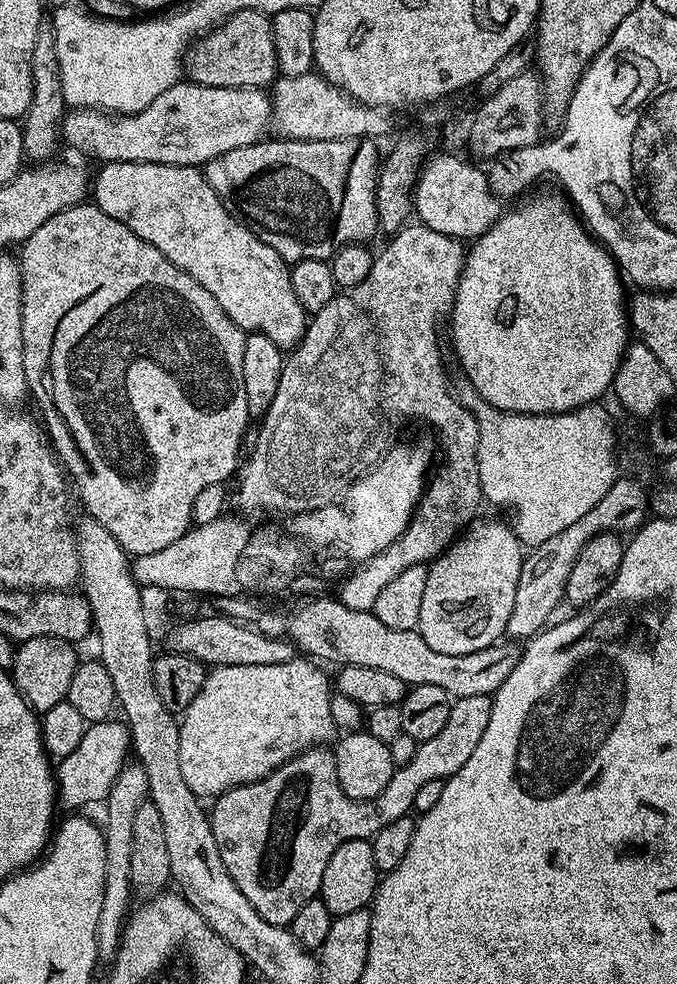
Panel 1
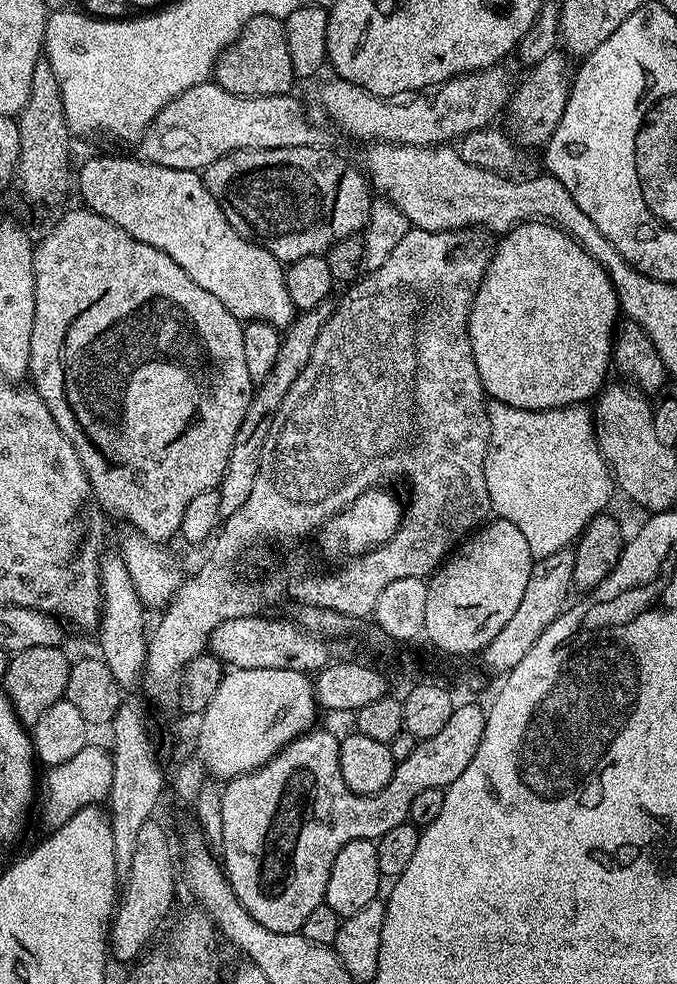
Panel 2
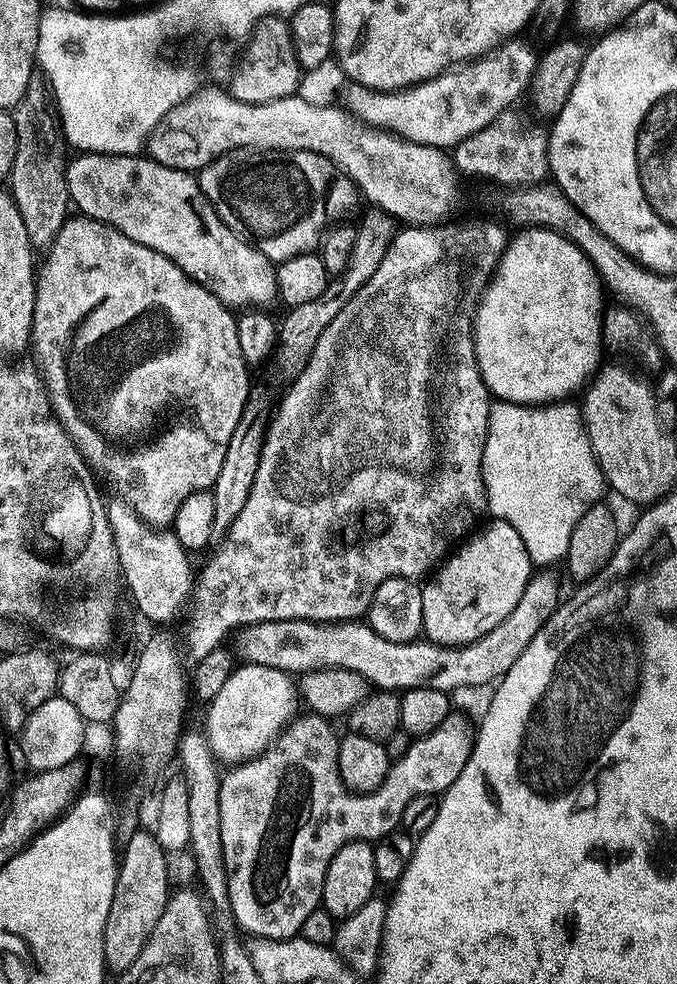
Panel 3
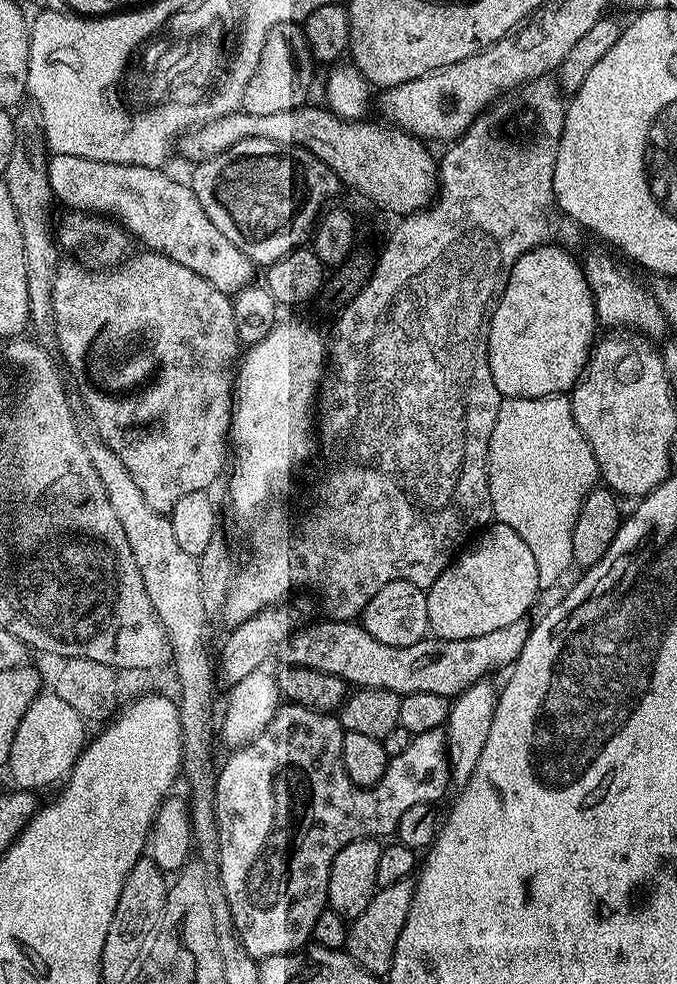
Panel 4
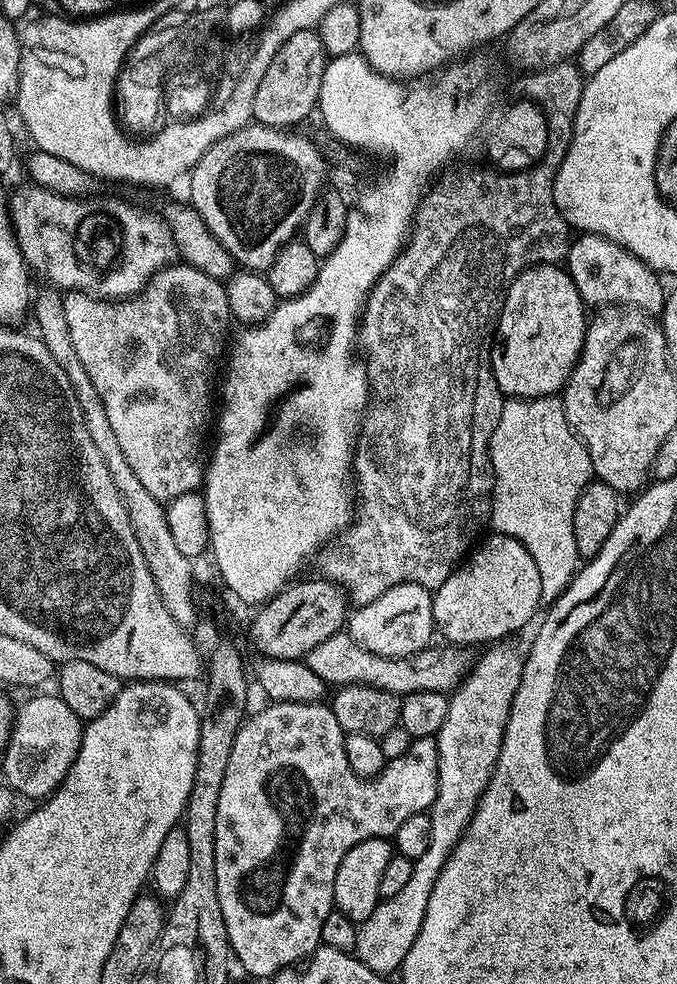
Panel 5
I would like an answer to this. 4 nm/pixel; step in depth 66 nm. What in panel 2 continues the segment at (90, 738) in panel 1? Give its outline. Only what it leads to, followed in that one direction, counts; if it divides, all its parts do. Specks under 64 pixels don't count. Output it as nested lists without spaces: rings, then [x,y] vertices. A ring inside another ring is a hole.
[[[88,742],[72,758],[61,764],[51,765],[45,772],[48,773],[45,776],[43,773],[38,784],[40,816],[49,824],[49,829],[55,830],[78,810],[95,805],[107,797],[112,781],[112,758],[105,749],[103,752],[98,745]]]

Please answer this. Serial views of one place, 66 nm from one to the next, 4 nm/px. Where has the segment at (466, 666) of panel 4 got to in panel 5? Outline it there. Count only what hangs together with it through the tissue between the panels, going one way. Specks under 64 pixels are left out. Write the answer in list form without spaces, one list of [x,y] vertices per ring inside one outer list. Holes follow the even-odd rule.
[[[344,630],[338,631],[325,641],[318,642],[318,646],[308,652],[306,662],[310,670],[314,670],[314,674],[318,674],[318,678],[322,678],[325,685],[369,684],[403,698],[416,692],[451,693],[466,675],[466,663],[464,664],[464,656],[460,653],[463,651],[459,647],[429,646],[415,652],[410,658],[399,660],[370,651],[357,637],[355,640],[346,633]]]

